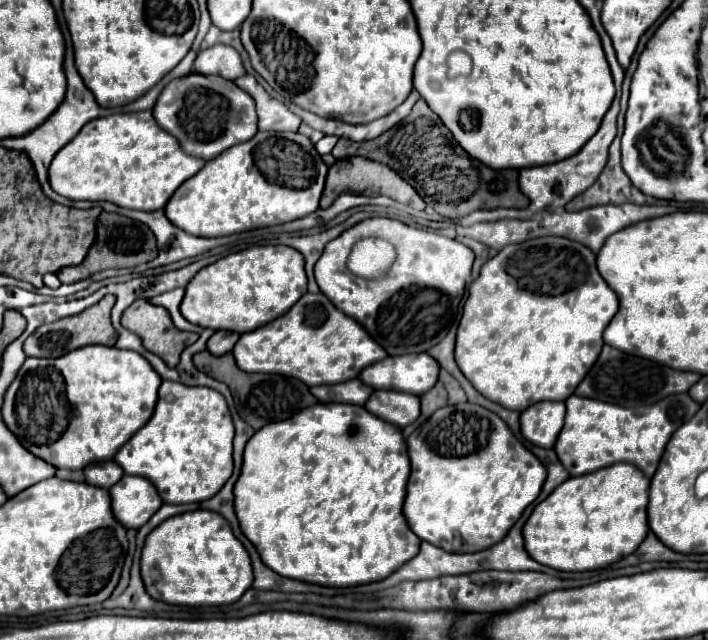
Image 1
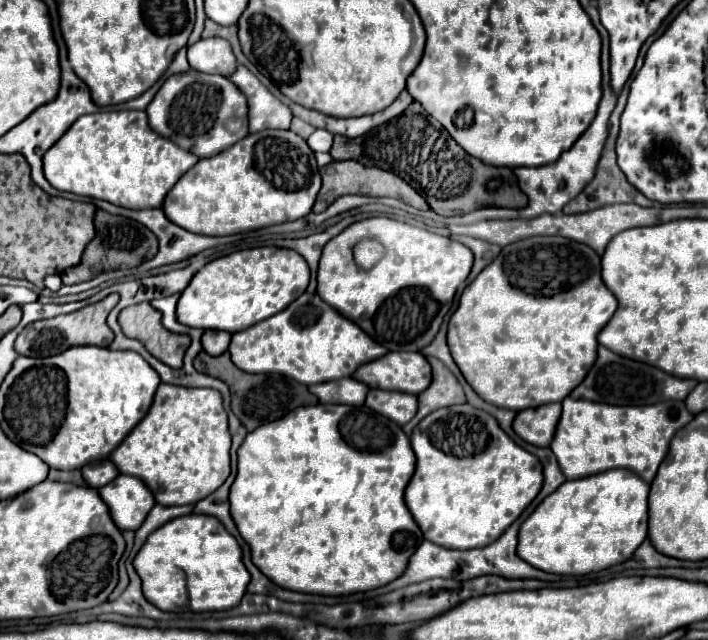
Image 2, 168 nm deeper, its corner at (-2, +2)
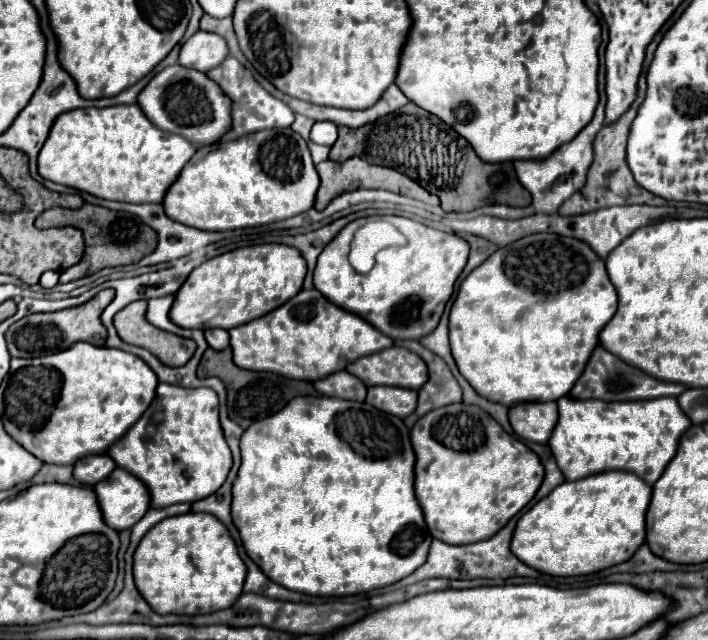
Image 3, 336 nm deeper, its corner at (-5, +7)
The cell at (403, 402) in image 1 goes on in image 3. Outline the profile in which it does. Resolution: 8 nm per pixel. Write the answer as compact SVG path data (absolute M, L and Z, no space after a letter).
M368 387L368 397L366 397L366 403L370 403L372 407L396 415L400 419L414 413L416 401L418 393L402 387Z

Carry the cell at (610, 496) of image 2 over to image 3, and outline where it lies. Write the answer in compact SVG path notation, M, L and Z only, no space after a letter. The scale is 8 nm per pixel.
M604 471L588 475L578 481L564 481L548 497L540 499L532 509L528 509L514 531L512 553L548 575L588 575L622 561L628 561L646 537L646 509L650 505L652 487L644 483L638 475L630 471Z

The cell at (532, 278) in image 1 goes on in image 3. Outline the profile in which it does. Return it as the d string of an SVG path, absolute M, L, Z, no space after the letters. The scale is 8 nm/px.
M534 233L534 235L522 237L514 243L498 249L496 253L492 253L480 267L476 267L460 283L460 291L458 291L458 295L452 303L452 309L450 309L452 355L456 359L456 365L458 365L460 373L486 399L492 399L496 403L504 403L508 407L514 405L514 403L522 403L522 401L558 401L560 397L564 397L572 389L576 379L582 375L594 347L598 345L598 333L614 317L616 307L618 307L618 295L616 295L614 285L608 279L606 265L586 243L582 243L580 239L574 239L574 237L562 237L562 235L554 235L554 233Z

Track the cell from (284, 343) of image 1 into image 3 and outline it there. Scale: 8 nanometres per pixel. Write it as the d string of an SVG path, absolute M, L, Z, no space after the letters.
M302 289L294 299L284 303L276 311L258 317L246 325L234 327L228 333L230 347L234 351L234 363L238 367L250 371L272 371L290 379L304 381L316 381L324 375L342 371L346 363L394 345L390 337L376 331L358 315L336 307L316 289Z

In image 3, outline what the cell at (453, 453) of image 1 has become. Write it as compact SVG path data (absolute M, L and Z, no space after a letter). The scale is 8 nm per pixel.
M452 403L434 409L416 421L410 437L416 453L416 499L424 511L430 535L444 543L468 545L496 535L496 531L500 531L518 511L530 503L544 479L544 467L538 455L522 441L508 435L500 423L492 419L492 415L476 405Z

